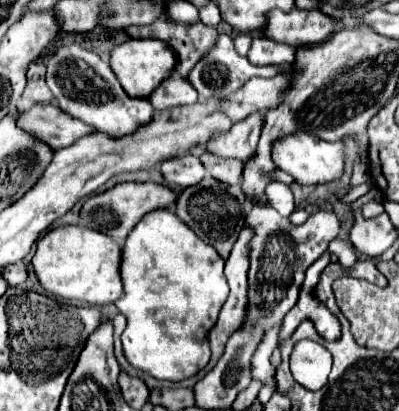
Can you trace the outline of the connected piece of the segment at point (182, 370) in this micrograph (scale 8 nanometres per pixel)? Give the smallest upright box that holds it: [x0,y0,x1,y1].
[116,209,228,381]

